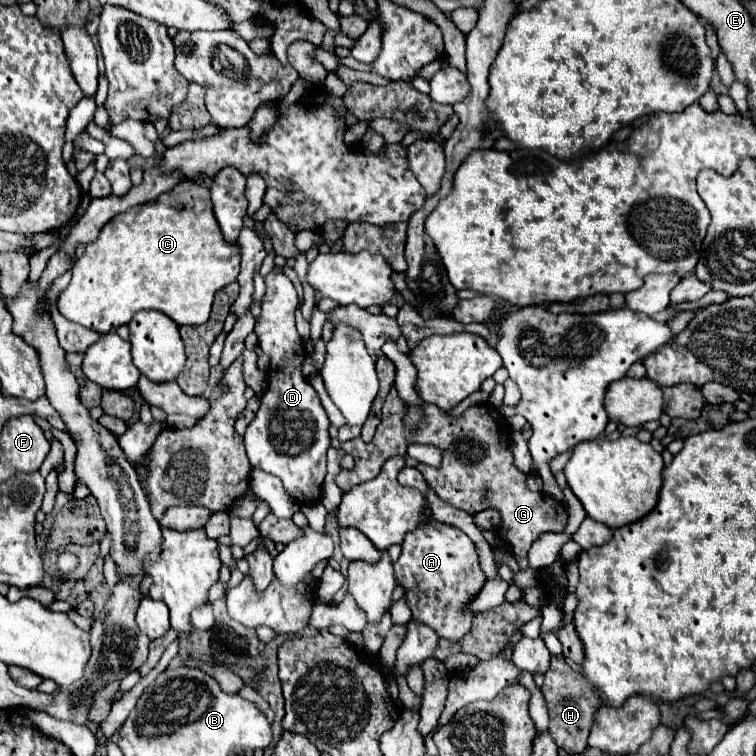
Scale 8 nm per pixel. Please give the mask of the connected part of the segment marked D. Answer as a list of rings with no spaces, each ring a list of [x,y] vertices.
[[[268,273],[264,281],[266,295],[262,299],[262,317],[256,323],[254,333],[258,335],[260,349],[270,357],[268,389],[260,397],[256,417],[246,427],[244,445],[252,467],[280,477],[286,491],[296,497],[298,503],[310,503],[322,495],[326,451],[330,447],[330,421],[316,389],[302,373],[306,349],[294,323],[294,313],[298,307],[296,289],[284,273]]]

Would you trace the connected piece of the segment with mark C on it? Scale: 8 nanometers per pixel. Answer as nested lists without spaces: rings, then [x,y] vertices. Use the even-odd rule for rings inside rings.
[[[180,181],[176,189],[162,193],[156,201],[128,209],[116,215],[98,239],[86,245],[82,257],[74,261],[72,279],[58,297],[58,311],[88,329],[110,333],[126,325],[136,311],[156,309],[168,315],[178,325],[202,325],[210,317],[210,307],[216,291],[234,283],[240,271],[240,245],[228,245],[220,233],[218,221],[212,213],[210,189],[194,181]]]

